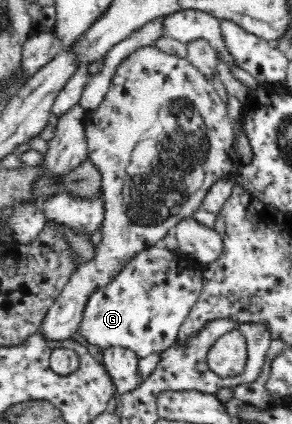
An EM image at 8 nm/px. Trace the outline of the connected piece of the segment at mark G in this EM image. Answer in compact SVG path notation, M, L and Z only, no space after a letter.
M161 244L136 254L106 287L86 302L77 333L88 343L125 347L138 359L161 354L178 339L180 326L202 293L203 284L184 255Z

